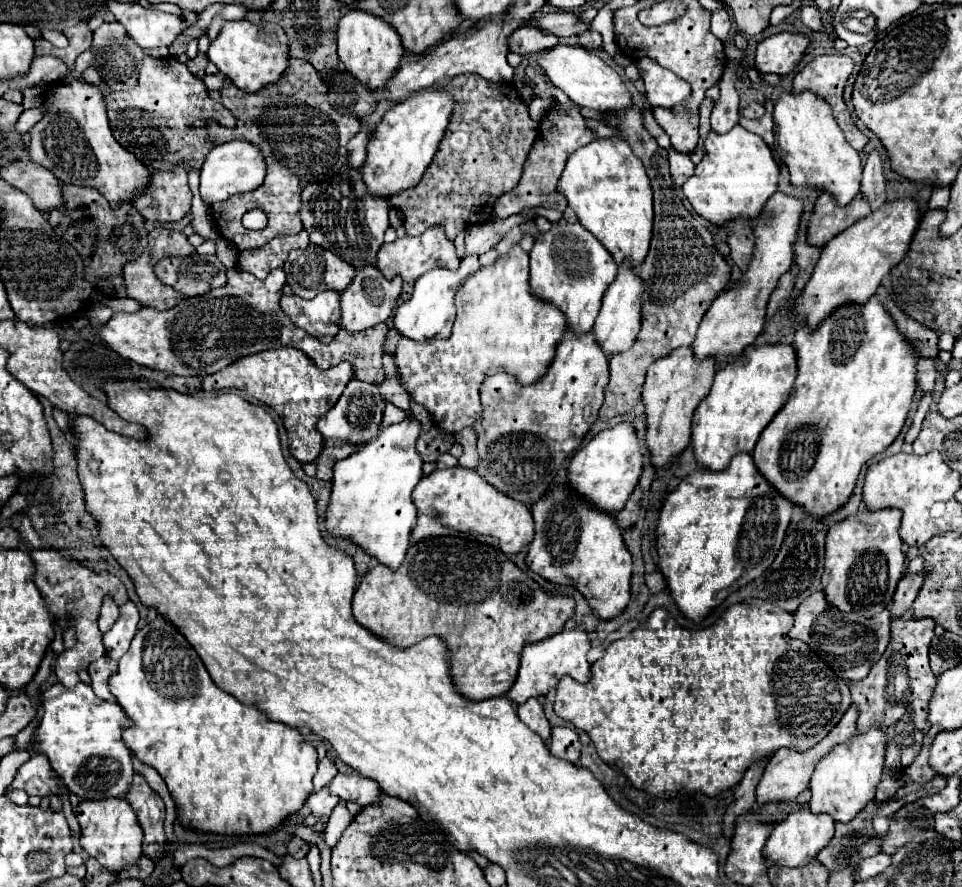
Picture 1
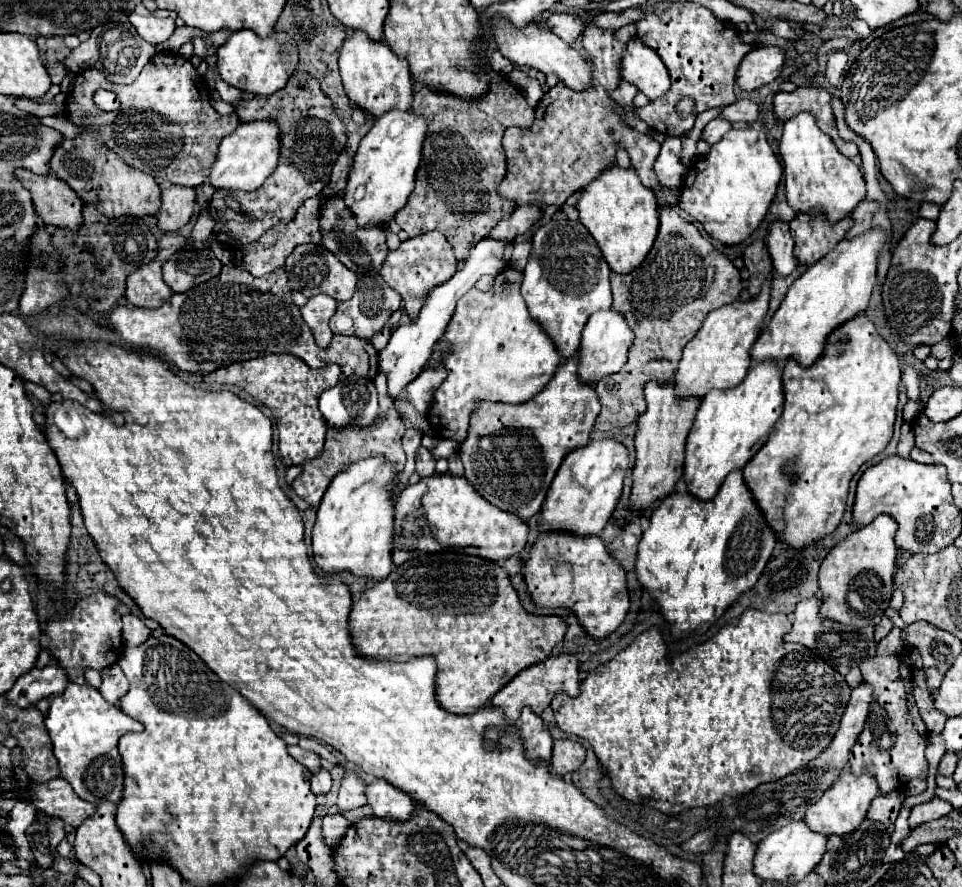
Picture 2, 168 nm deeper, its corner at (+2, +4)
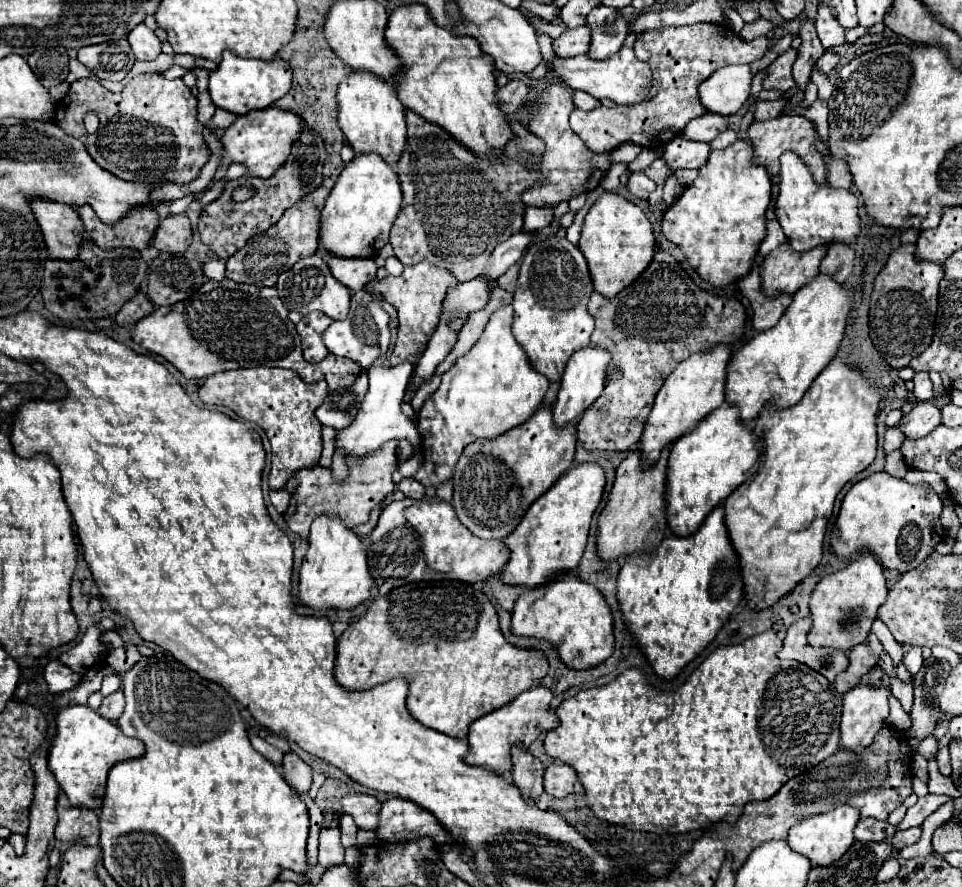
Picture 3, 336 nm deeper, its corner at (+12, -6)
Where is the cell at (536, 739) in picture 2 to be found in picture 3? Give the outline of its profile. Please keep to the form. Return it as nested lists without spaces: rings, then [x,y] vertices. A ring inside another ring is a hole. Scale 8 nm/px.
[[[514,747],[512,749],[512,783],[520,789],[524,799],[530,801],[538,801],[538,797],[542,795],[544,787],[542,787],[542,777],[544,777],[544,767],[542,763],[532,757],[528,751]]]

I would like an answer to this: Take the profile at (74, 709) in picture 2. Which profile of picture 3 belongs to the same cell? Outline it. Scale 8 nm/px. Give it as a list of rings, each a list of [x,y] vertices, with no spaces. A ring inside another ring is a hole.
[[[70,705],[60,709],[56,715],[56,731],[58,733],[52,741],[50,755],[48,755],[50,771],[54,773],[58,785],[68,795],[72,805],[88,807],[92,811],[98,811],[102,805],[108,771],[116,763],[128,761],[132,757],[142,757],[146,751],[144,743],[126,737],[118,729],[118,725],[100,717],[88,705]]]

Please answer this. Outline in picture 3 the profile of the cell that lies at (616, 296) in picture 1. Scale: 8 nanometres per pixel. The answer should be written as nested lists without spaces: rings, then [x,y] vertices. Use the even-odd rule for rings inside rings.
[[[584,347],[580,351],[576,351],[564,371],[562,383],[560,383],[560,391],[558,391],[558,399],[552,407],[554,413],[554,423],[556,427],[564,427],[568,423],[576,423],[580,419],[580,415],[592,407],[592,403],[600,397],[602,389],[604,389],[604,373],[608,367],[608,351],[604,349],[596,349],[596,347]]]

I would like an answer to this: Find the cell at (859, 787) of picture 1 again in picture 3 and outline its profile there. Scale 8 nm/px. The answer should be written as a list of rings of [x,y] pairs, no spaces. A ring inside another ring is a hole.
[[[840,805],[834,811],[822,813],[822,815],[814,815],[808,817],[800,823],[796,823],[790,833],[788,833],[788,845],[792,851],[804,855],[810,859],[812,867],[828,867],[834,861],[838,861],[854,843],[854,827],[860,819],[860,813],[856,813],[856,809],[852,809],[850,805]]]

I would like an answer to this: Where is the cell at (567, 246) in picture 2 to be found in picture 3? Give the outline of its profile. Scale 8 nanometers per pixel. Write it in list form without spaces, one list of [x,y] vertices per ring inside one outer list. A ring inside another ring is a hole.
[[[566,237],[538,239],[528,247],[512,301],[512,333],[518,345],[526,351],[532,367],[548,377],[548,381],[560,381],[572,353],[590,345],[594,319],[586,313],[586,303],[592,293],[594,287],[586,259]]]

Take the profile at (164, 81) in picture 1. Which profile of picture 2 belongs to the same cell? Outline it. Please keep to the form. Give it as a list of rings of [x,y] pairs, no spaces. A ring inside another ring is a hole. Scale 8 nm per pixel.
[[[157,53],[132,85],[110,85],[96,69],[80,73],[66,99],[66,109],[72,123],[80,125],[78,121],[84,119],[96,125],[102,141],[132,167],[146,171],[156,181],[186,187],[206,183],[206,165],[214,159],[218,143],[238,127],[238,117],[234,113],[218,115],[212,109],[206,81],[196,73],[192,63],[172,53]],[[96,89],[114,91],[120,99],[120,109],[114,113],[100,111],[92,99]]]

